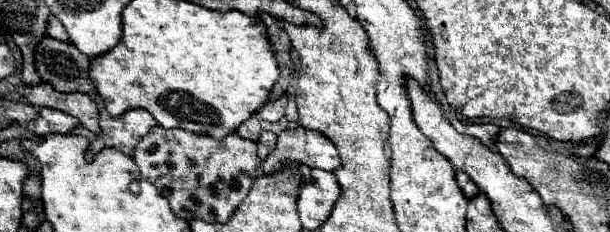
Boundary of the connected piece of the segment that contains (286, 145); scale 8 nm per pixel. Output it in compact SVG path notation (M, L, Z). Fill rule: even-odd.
M301 126L293 130L287 128L279 134L275 150L263 162L265 174L273 172L275 164L285 160L295 160L309 168L321 168L329 172L341 166L341 158L337 154L335 144L321 132L313 132Z

